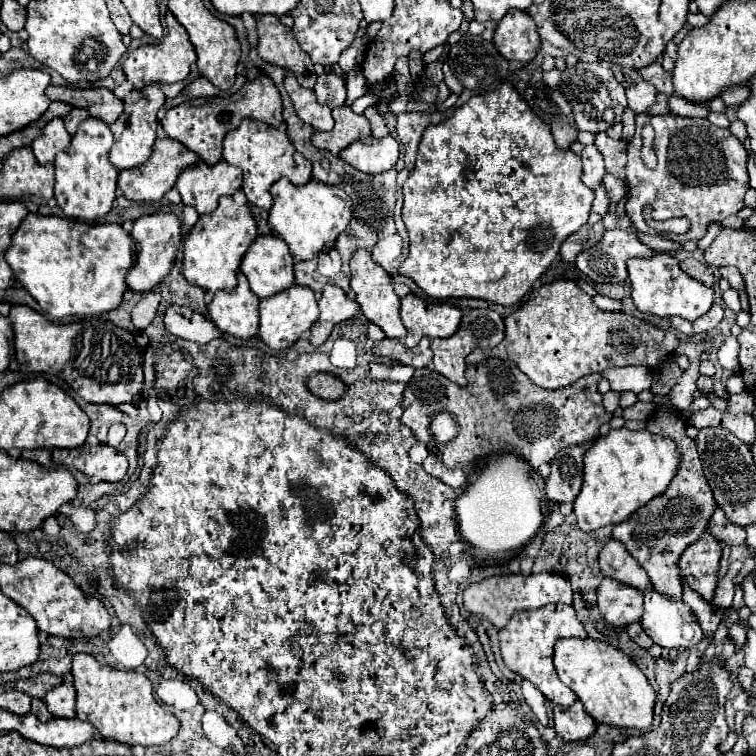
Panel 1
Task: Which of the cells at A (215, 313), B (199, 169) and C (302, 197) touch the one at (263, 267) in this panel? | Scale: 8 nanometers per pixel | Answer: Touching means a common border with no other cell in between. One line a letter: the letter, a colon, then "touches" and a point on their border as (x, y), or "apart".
A: touches (249, 284)
B: apart
C: touches (286, 245)

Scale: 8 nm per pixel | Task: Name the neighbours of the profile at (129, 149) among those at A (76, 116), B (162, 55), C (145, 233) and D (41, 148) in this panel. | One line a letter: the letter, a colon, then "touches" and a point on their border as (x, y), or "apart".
A: apart
B: touches (148, 84)
C: apart
D: apart

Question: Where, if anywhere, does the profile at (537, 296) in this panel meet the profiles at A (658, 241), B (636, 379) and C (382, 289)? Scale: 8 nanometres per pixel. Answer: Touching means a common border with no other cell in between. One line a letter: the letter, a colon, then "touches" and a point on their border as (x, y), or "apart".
A: apart
B: touches (626, 366)
C: apart

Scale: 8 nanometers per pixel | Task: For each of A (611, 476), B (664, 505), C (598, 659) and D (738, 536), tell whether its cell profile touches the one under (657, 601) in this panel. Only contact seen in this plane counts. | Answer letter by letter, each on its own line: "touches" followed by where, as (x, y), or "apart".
A: apart
B: touches (665, 593)
C: apart
D: apart

